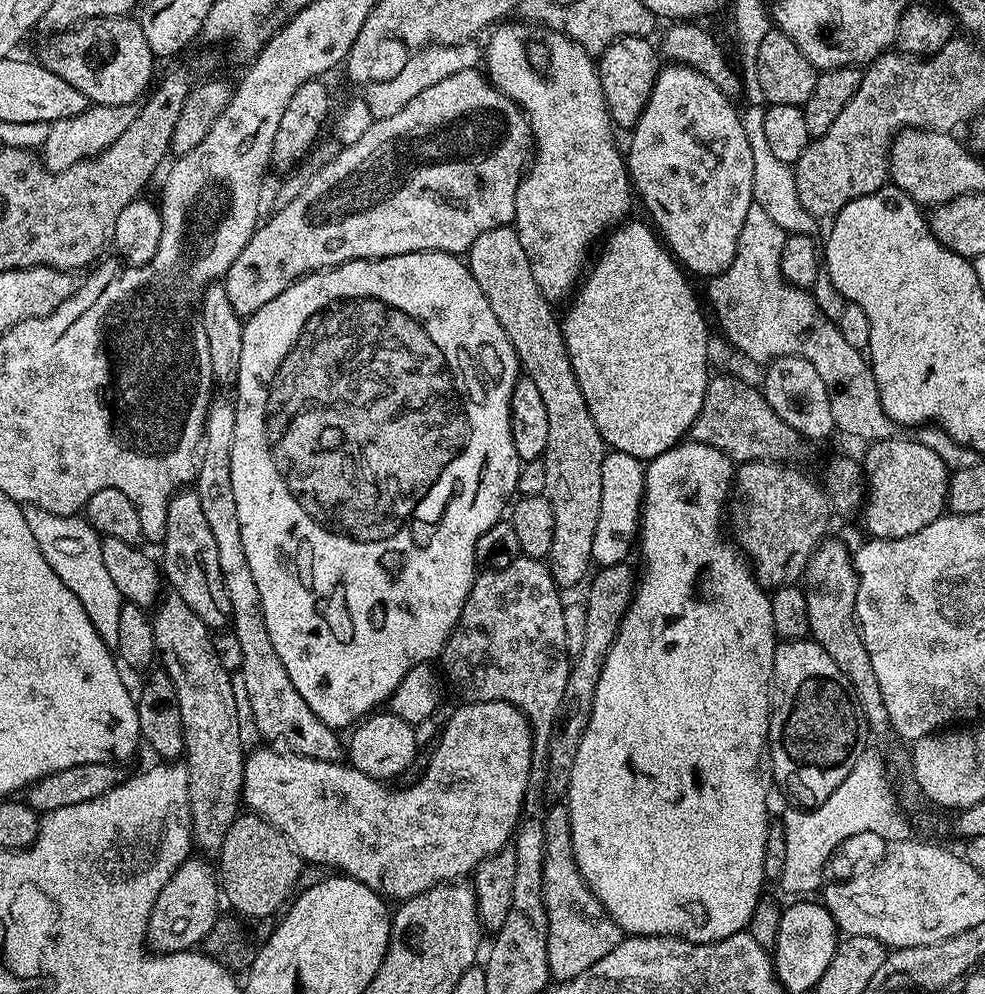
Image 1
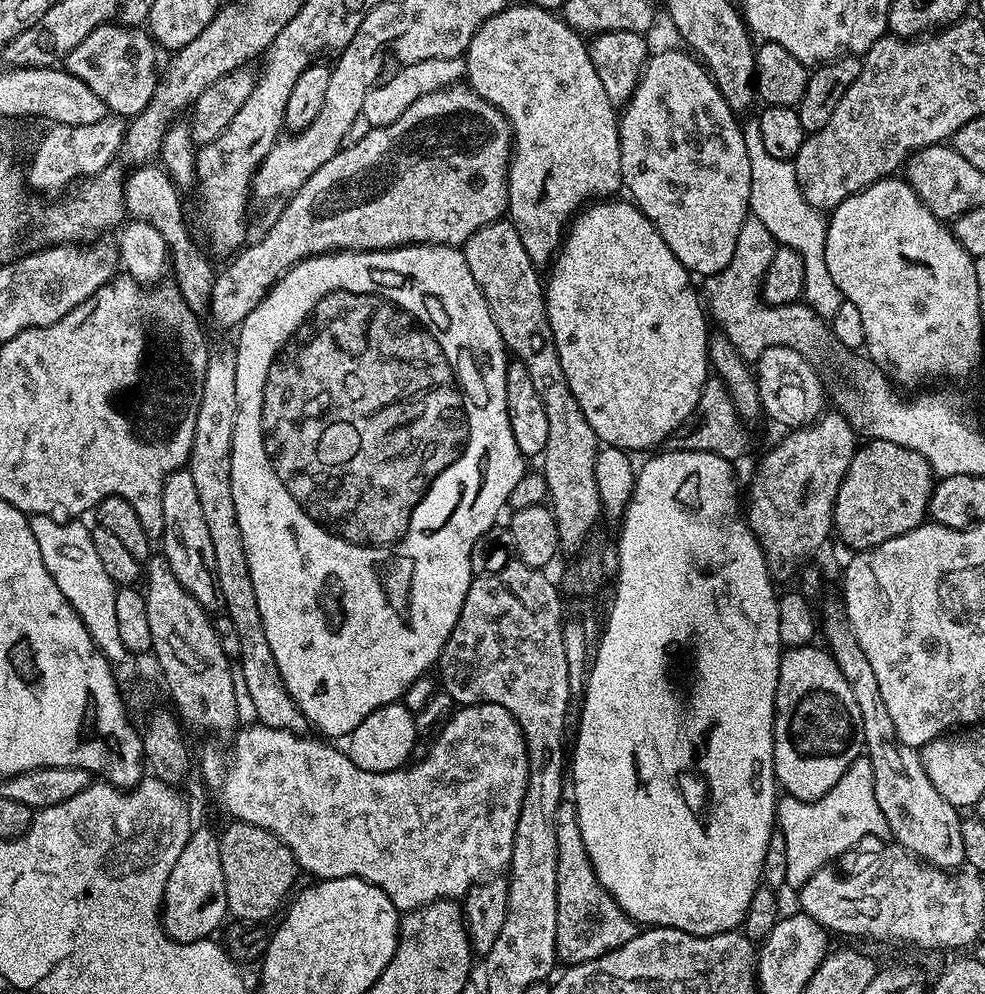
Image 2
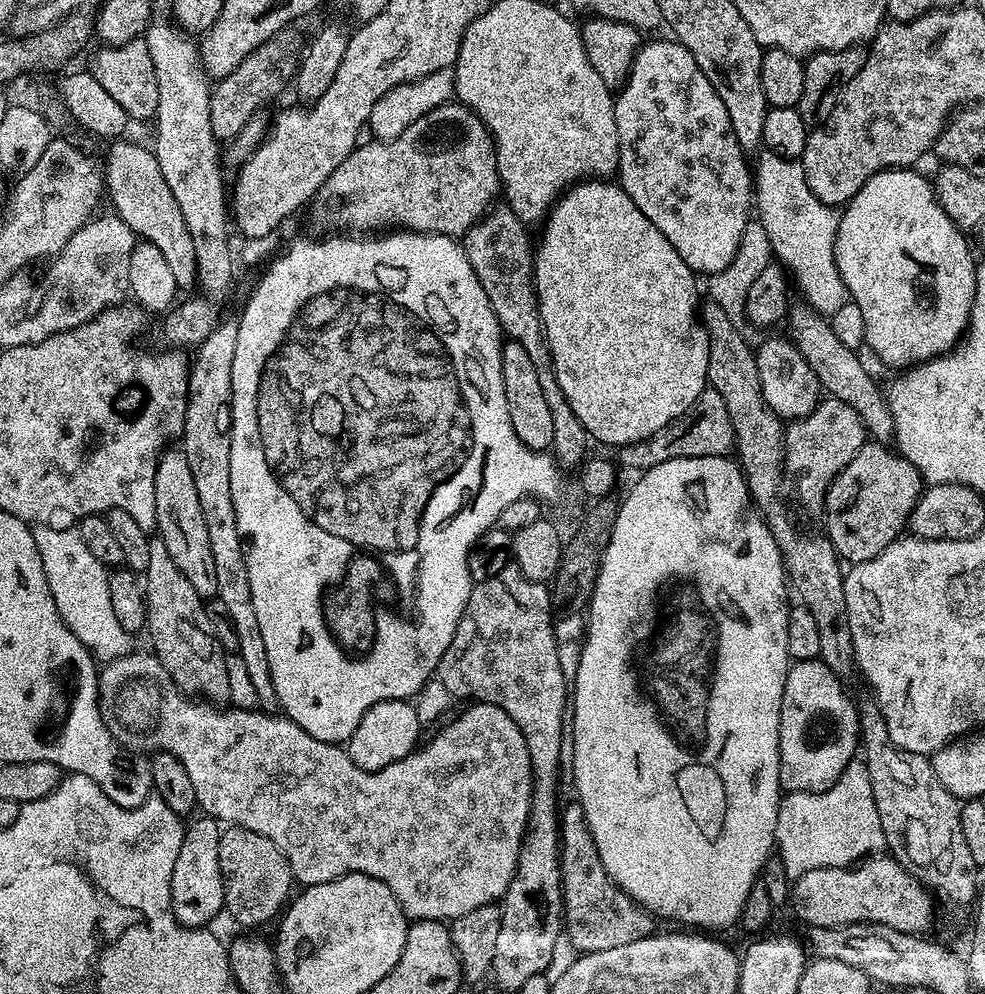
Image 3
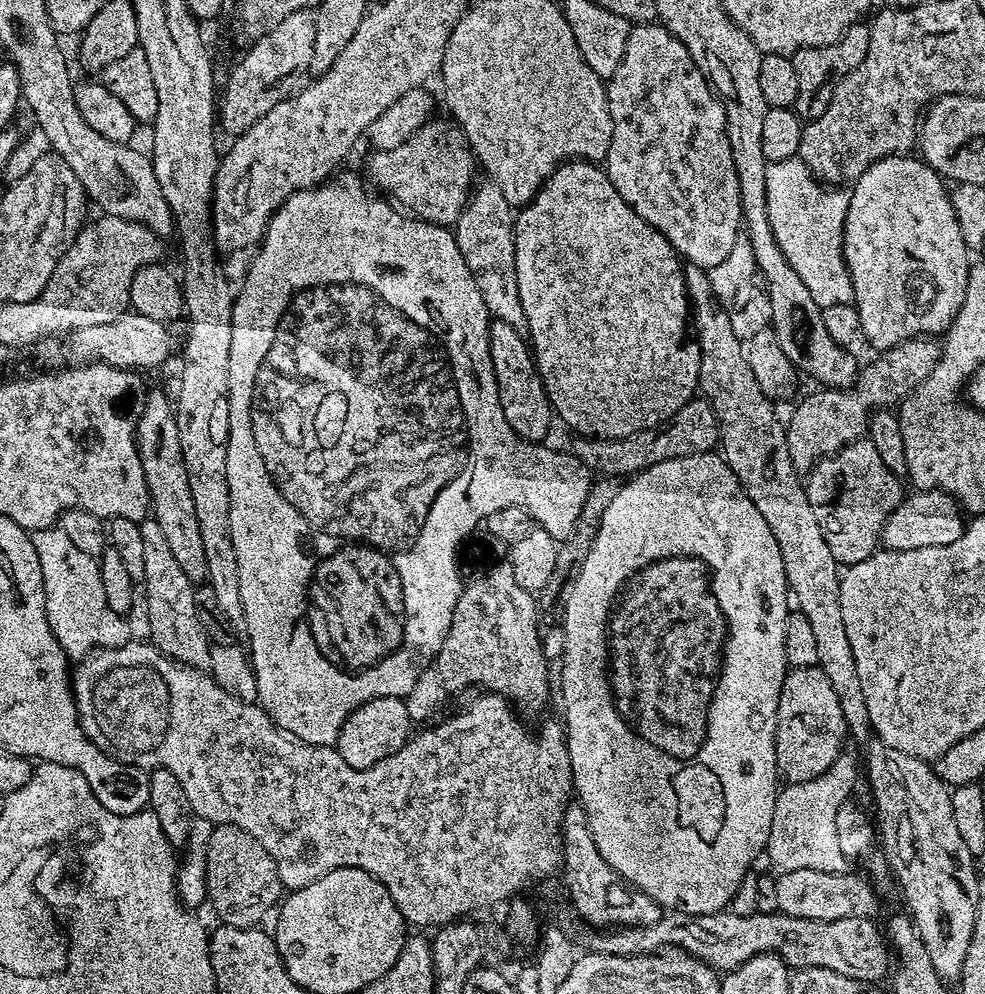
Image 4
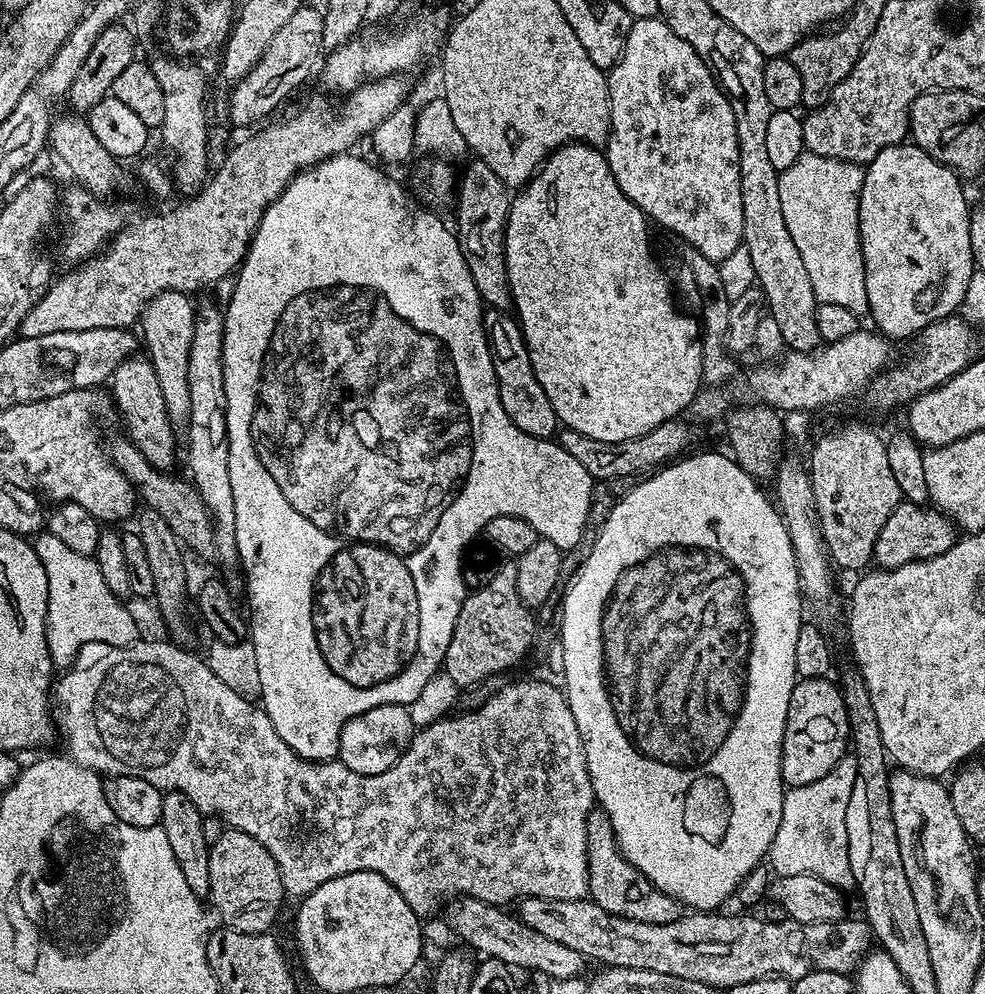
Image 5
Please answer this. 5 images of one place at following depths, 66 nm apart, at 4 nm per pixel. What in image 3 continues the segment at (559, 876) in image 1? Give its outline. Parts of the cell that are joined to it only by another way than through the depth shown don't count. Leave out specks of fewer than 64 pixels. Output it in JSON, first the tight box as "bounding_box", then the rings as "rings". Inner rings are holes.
{"bounding_box":[560,802,657,953],"rings":[[[578,802],[560,808],[560,889],[564,892],[562,928],[577,953],[614,950],[614,946],[627,946],[657,931],[657,917],[631,900],[606,874]]]}

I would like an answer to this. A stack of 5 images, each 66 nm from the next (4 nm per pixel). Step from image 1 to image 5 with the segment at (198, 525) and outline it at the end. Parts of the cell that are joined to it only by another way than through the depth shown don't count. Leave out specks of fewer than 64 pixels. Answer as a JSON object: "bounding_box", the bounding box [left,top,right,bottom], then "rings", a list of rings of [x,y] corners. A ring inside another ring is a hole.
{"bounding_box":[110,358,177,470],"rings":[[[131,358],[117,366],[110,379],[110,396],[114,401],[115,411],[120,411],[120,416],[128,427],[127,439],[131,440],[134,446],[138,446],[138,450],[142,450],[142,456],[146,458],[146,462],[150,462],[150,466],[168,470],[176,460],[177,429],[166,408],[166,398],[162,396],[162,382],[158,382],[158,374],[152,361],[147,358],[138,359]]]}

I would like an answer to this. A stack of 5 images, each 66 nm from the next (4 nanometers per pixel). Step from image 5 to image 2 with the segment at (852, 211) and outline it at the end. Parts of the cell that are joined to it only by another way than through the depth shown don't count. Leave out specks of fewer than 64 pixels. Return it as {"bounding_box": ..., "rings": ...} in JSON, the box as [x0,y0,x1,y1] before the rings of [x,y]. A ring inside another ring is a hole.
{"bounding_box":[743,118,844,318],"rings":[[[752,118],[749,124],[743,125],[746,150],[750,154],[750,198],[748,206],[751,215],[756,216],[770,230],[777,245],[794,250],[802,258],[802,266],[806,270],[803,303],[817,309],[821,316],[830,318],[842,306],[844,296],[834,286],[834,278],[830,278],[830,270],[826,266],[826,234],[828,222],[825,213],[819,208],[810,206],[806,198],[802,198],[802,190],[798,186],[796,166],[793,161],[774,158],[774,154],[762,146],[759,119]]]}

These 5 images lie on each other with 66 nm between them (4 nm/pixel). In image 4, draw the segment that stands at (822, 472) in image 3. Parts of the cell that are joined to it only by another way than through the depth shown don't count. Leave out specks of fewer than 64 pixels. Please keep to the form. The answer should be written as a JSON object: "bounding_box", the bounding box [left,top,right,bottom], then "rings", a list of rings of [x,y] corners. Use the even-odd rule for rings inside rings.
{"bounding_box":[786,338,942,469],"rings":[[[917,338],[907,340],[896,348],[883,349],[869,368],[859,369],[851,388],[824,388],[806,397],[797,406],[796,413],[786,420],[790,458],[797,469],[811,469],[825,456],[834,456],[848,445],[865,439],[870,417],[877,406],[903,405],[917,388],[932,377],[936,365],[940,363],[942,348],[934,341],[932,338]]]}

